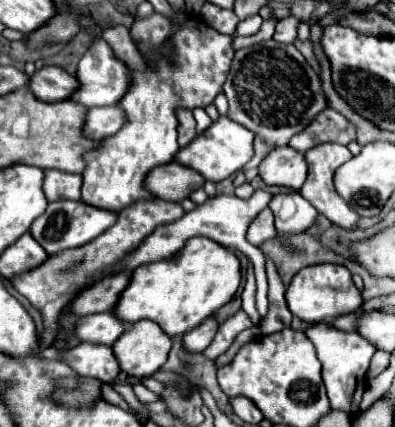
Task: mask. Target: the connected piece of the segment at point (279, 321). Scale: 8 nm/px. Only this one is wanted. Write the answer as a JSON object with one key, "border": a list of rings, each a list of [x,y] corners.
{"border":[[[267,259],[267,277],[269,277],[269,313],[263,317],[261,323],[261,333],[273,333],[289,327],[293,315],[285,303],[285,285],[281,283],[275,265]]]}

